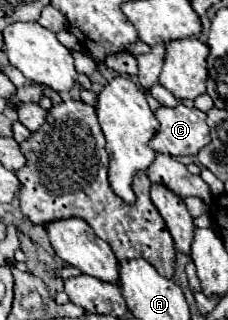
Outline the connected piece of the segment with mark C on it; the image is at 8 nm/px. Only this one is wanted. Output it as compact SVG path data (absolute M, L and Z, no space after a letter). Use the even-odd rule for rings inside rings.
M159 107L155 117L159 121L159 131L149 141L149 147L157 153L167 153L173 157L197 155L211 141L205 113L195 107Z

